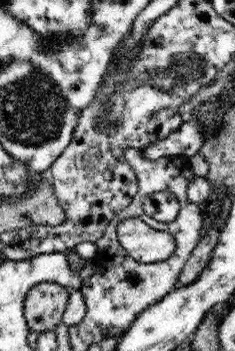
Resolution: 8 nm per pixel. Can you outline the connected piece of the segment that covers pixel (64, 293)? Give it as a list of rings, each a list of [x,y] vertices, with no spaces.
[[[39,282],[24,301],[28,329],[38,334],[54,330],[62,321],[70,297],[70,289],[55,282]]]

